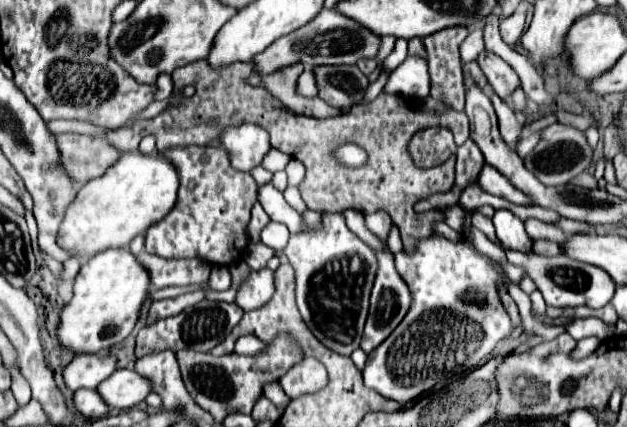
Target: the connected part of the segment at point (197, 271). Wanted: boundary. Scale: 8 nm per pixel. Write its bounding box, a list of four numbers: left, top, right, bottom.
[138,253,210,289]

